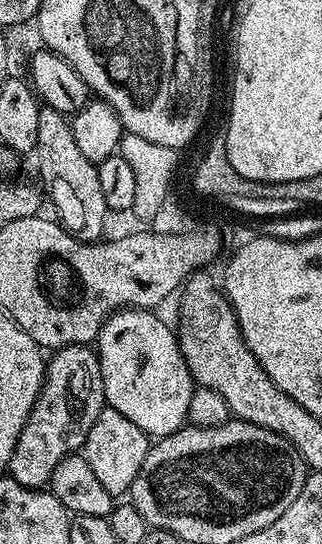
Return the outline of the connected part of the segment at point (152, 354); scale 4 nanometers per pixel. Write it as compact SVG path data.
M119 309L103 323L96 342L106 405L132 419L132 423L151 439L172 435L187 424L188 407L196 388L194 376L188 371L188 363L178 346L175 330L171 326L169 329L158 315L148 309Z

